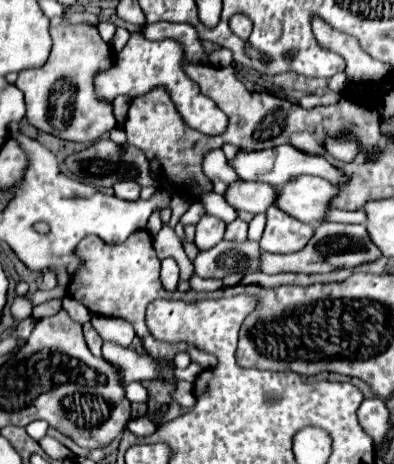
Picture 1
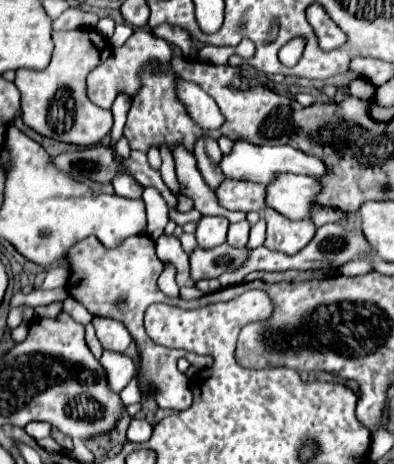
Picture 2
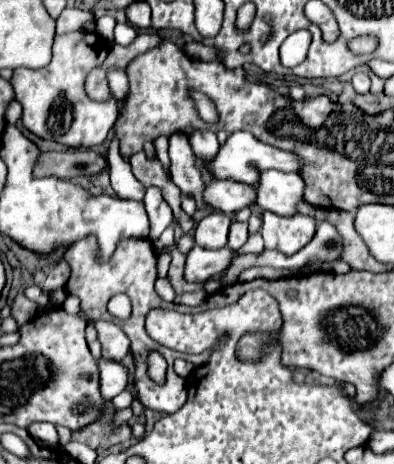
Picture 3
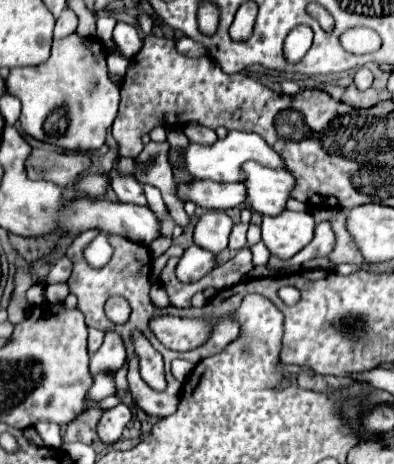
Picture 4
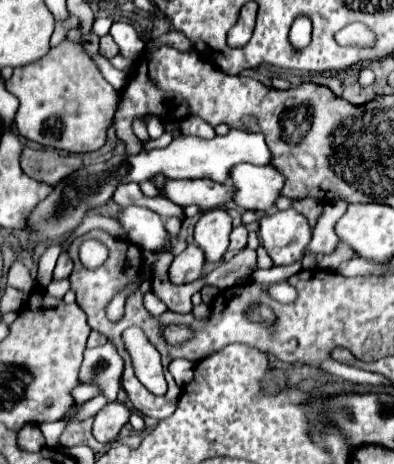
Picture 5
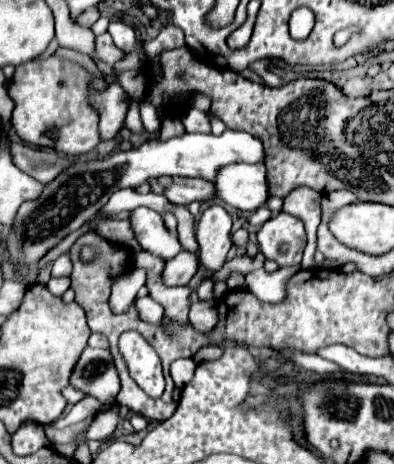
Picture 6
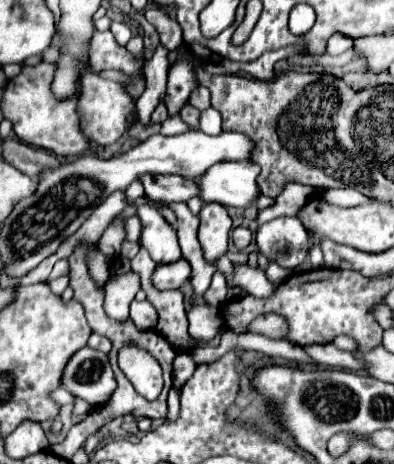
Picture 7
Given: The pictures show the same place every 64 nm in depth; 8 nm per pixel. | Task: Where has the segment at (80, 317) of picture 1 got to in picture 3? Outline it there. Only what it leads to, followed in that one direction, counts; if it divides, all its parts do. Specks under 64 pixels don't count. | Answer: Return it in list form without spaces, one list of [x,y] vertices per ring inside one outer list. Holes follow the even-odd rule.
[[[69,294],[66,298],[66,300],[64,301],[62,308],[70,313],[70,314],[74,314],[74,315],[79,315],[81,316],[85,321],[89,321],[88,317],[86,316],[86,314],[81,310],[80,308],[80,300],[78,299],[78,297]]]

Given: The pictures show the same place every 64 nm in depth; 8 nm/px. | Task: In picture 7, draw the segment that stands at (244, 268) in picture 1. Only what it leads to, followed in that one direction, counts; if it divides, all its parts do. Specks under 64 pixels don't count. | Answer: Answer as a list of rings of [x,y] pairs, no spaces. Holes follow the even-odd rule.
[[[178,258],[172,264],[160,264],[154,272],[154,284],[160,290],[174,290],[180,288],[190,278],[190,264],[184,258]]]

